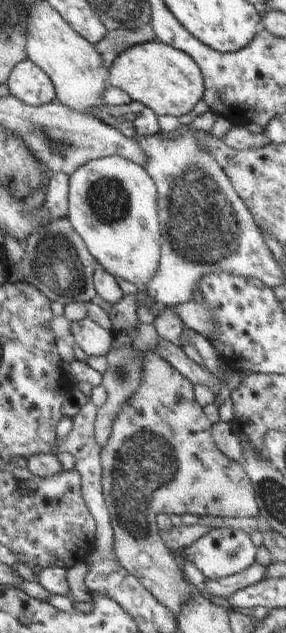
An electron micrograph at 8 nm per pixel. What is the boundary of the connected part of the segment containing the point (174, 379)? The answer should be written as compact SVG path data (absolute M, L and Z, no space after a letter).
M151 350L141 351L140 357L144 360L141 363L140 382L138 388L120 405L118 414L112 422L112 432L105 447L101 448L100 460L102 465L102 490L105 503L107 504L112 530L114 531L113 549L117 561L123 569L126 569L132 576L139 578L139 581L150 591L173 615L180 610L180 607L188 602L195 593L196 589L185 579L180 561L177 559L177 553L171 551L160 538L158 525L155 522L156 515L175 513L182 516L184 513L190 513L196 516L219 516L225 518L257 518L260 515L259 506L256 500L254 485L251 478L244 470L242 461L229 459L223 455L222 451L217 449L212 436L212 423L209 421L203 407L195 400L193 386L189 378L179 373L167 360L164 360L159 354Z

